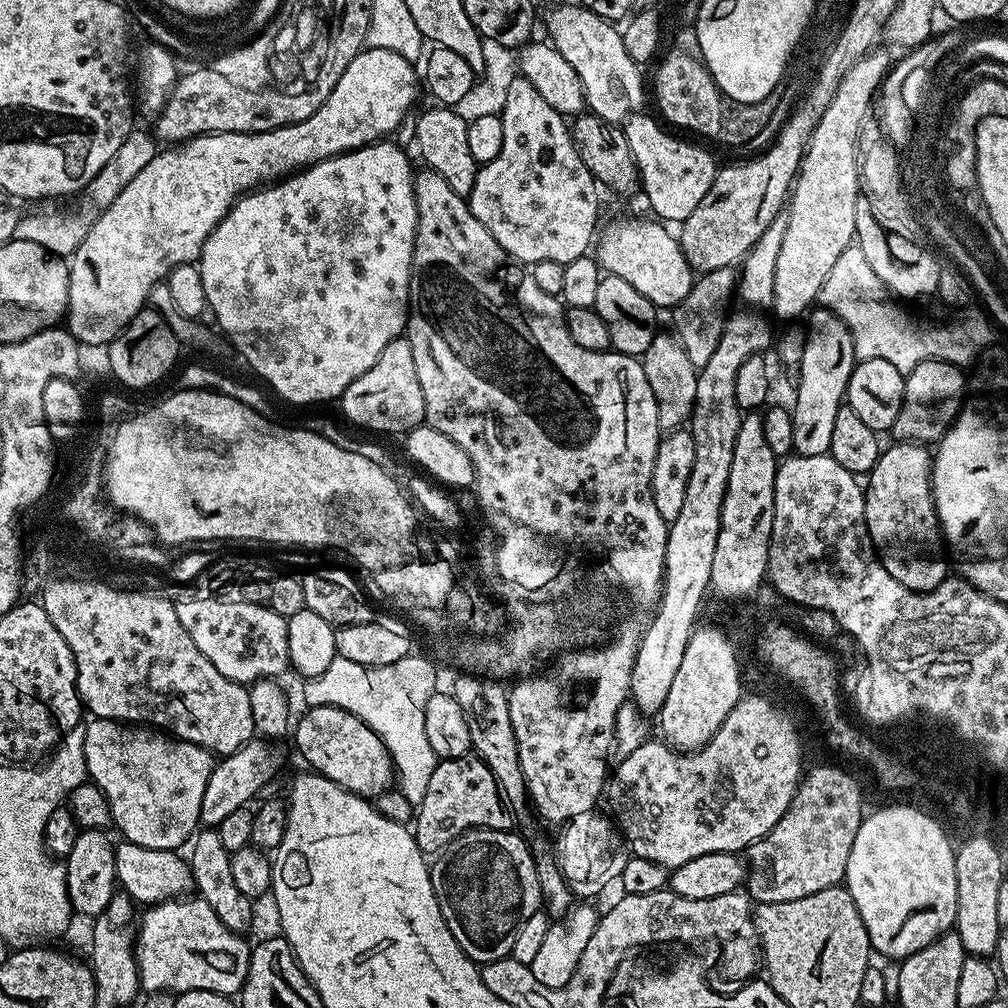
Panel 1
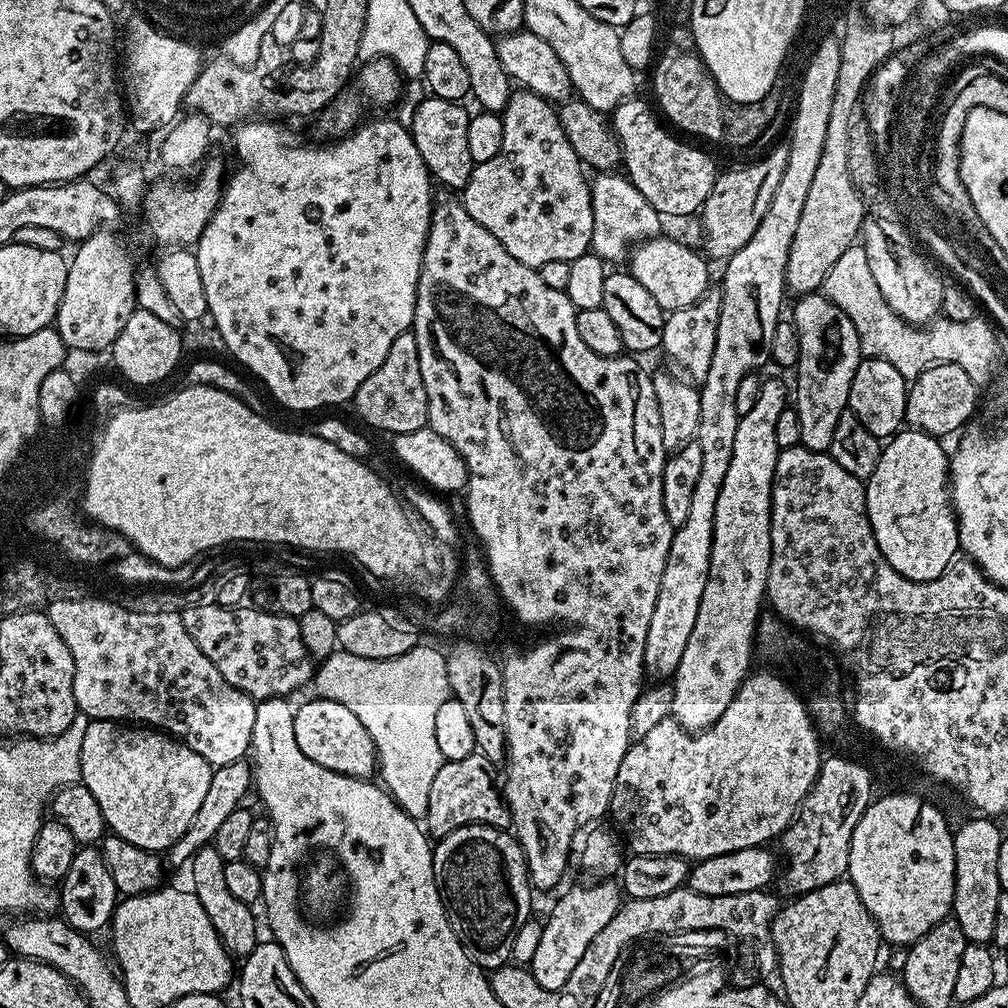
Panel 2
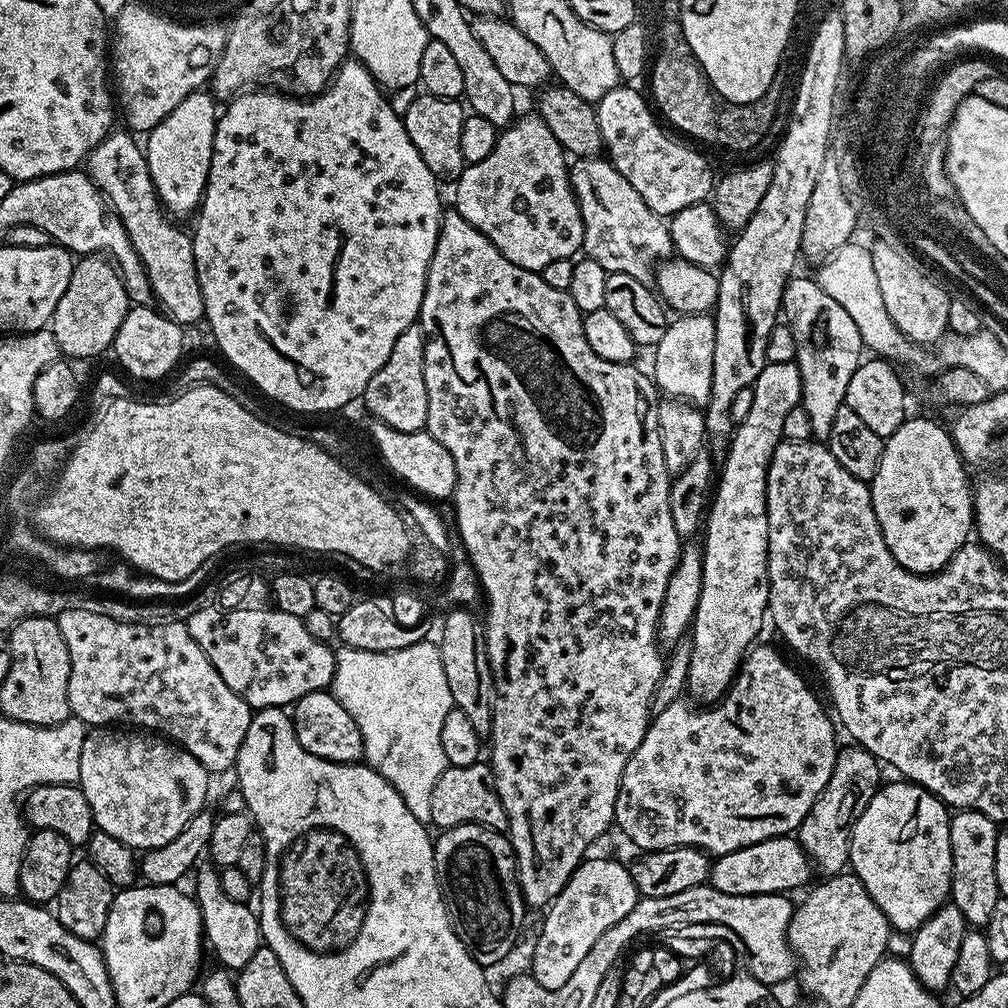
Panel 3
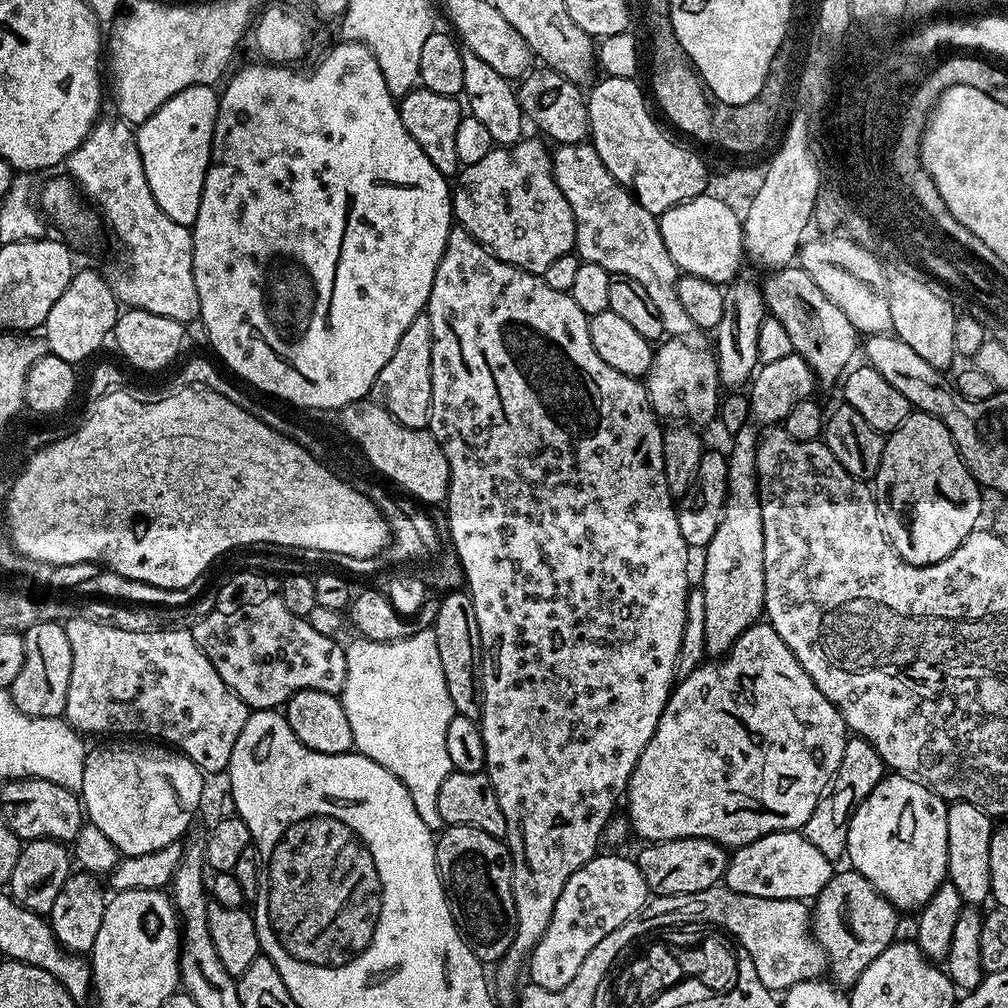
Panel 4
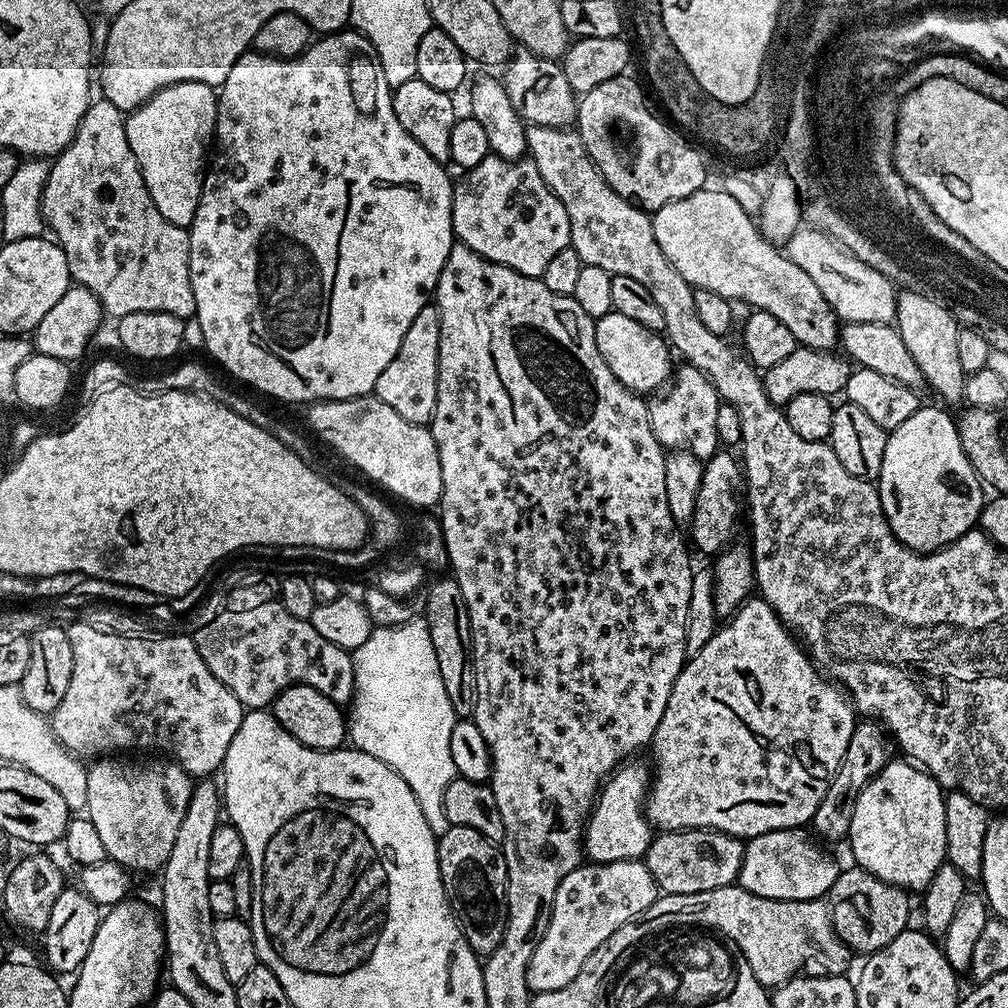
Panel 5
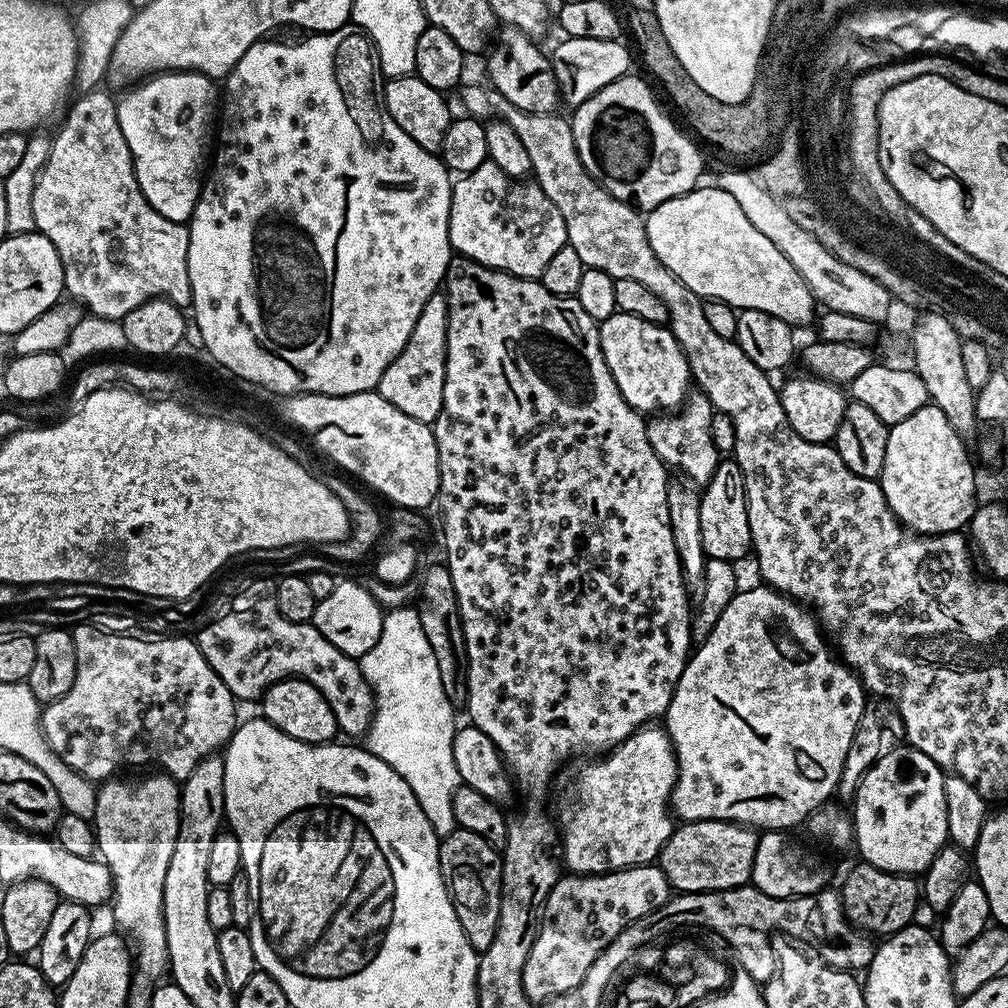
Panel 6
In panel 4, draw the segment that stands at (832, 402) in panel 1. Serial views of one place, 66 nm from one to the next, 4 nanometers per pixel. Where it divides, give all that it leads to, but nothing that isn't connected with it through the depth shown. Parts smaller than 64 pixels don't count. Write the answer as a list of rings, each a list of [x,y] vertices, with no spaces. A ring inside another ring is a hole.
[[[789,266],[773,271],[768,281],[763,281],[764,307],[790,333],[790,342],[804,361],[816,374],[821,385],[832,384],[845,375],[846,369],[853,363],[852,355],[858,352],[858,333],[856,327],[818,290],[814,278],[806,274],[799,266]]]

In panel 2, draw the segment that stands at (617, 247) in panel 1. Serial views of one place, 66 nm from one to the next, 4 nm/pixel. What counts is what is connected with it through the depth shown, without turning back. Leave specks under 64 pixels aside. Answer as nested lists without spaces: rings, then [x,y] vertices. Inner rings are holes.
[[[661,234],[635,245],[630,252],[630,271],[634,278],[638,278],[638,282],[642,282],[642,286],[646,286],[646,290],[650,290],[654,302],[658,302],[658,306],[669,313],[694,306],[694,302],[710,291],[711,284],[708,283],[712,276],[708,273],[709,261],[699,251],[696,253],[694,249],[687,248],[680,240],[667,240],[666,236]]]

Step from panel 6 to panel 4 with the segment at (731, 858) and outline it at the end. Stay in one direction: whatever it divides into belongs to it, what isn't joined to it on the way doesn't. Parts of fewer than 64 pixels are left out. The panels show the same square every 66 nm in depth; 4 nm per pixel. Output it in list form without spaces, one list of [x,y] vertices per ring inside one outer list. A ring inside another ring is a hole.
[[[686,838],[657,841],[644,846],[636,861],[649,891],[656,896],[697,893],[715,887],[728,866],[727,849],[710,839]]]

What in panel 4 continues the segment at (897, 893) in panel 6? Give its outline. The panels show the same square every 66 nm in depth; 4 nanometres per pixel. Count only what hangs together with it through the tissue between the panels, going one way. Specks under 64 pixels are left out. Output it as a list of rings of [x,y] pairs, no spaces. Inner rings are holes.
[[[854,870],[837,871],[815,897],[811,909],[812,935],[828,958],[831,979],[840,986],[852,986],[870,962],[878,958],[897,939],[898,909],[862,874]]]

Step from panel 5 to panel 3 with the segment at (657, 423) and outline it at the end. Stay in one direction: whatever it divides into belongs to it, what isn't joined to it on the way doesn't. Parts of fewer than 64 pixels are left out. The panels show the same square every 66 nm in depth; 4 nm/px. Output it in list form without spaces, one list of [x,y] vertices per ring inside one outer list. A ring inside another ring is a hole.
[[[708,314],[677,315],[669,319],[666,334],[654,346],[656,352],[652,356],[650,375],[659,391],[665,397],[682,400],[685,404],[703,406],[710,398],[710,386],[714,382],[714,338],[716,337],[716,322]]]

